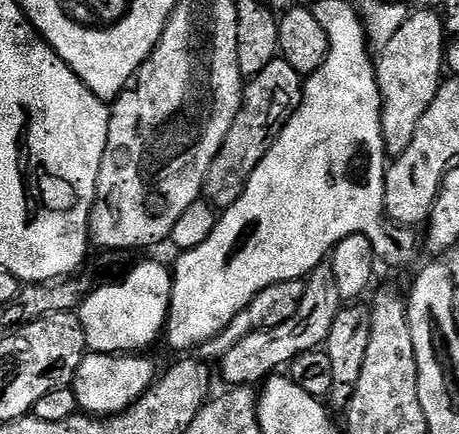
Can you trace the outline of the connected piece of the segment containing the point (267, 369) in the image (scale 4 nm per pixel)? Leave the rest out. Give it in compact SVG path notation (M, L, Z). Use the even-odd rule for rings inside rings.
M323 265L311 271L306 279L304 301L300 301L300 309L296 309L296 317L292 317L292 321L284 321L284 325L276 325L276 329L267 331L255 329L221 356L225 386L254 387L271 375L289 368L291 361L300 357L300 353L319 350L325 344L328 333L332 333L336 313L343 306L344 301L340 297L340 289L336 289L336 277L332 277L330 266Z

